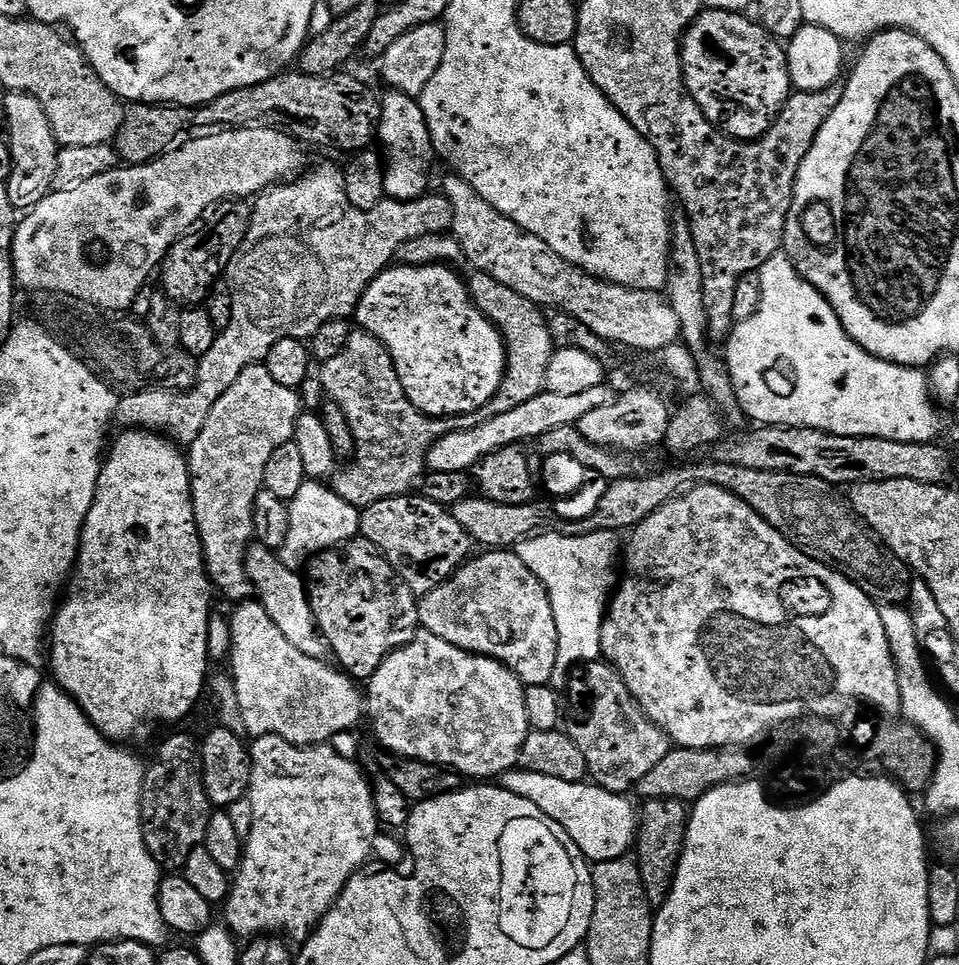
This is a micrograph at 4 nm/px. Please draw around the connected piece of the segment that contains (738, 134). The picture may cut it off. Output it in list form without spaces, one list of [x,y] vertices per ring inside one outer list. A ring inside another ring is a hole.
[[[715,10],[701,11],[696,21],[688,27],[684,33],[682,41],[682,59],[684,62],[684,84],[688,87],[688,93],[694,98],[694,102],[698,102],[698,106],[702,110],[702,114],[721,132],[727,136],[732,136],[736,140],[758,140],[764,136],[772,128],[772,124],[780,117],[780,112],[784,109],[784,104],[788,101],[788,97],[792,95],[794,89],[792,87],[792,79],[788,73],[788,53],[785,45],[776,37],[771,36],[764,25],[755,19],[747,20],[747,15],[738,12],[718,12]]]

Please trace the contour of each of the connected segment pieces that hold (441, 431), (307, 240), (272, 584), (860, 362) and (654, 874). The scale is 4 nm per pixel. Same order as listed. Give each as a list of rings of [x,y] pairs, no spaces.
[[[473,271],[471,275],[472,280],[470,276],[467,281],[468,292],[478,310],[486,313],[494,327],[503,334],[504,345],[508,351],[502,386],[498,394],[494,394],[494,398],[490,398],[490,402],[486,402],[486,406],[482,406],[478,411],[471,412],[469,416],[443,418],[422,414],[410,402],[410,398],[406,398],[406,390],[402,390],[402,382],[398,382],[398,370],[394,370],[390,350],[386,350],[386,346],[378,342],[378,338],[363,330],[353,331],[345,349],[336,358],[322,364],[324,376],[328,379],[327,395],[334,398],[338,406],[342,406],[342,414],[346,414],[346,422],[350,422],[350,430],[356,443],[356,459],[341,467],[331,477],[330,486],[336,491],[338,498],[346,498],[346,502],[350,502],[356,508],[363,510],[386,498],[409,495],[415,489],[412,487],[415,484],[417,487],[423,481],[428,468],[428,451],[434,446],[434,442],[438,442],[438,438],[458,430],[470,430],[498,414],[506,414],[506,410],[514,410],[514,406],[530,402],[530,398],[545,391],[546,372],[550,370],[554,345],[540,305],[530,302],[530,298],[522,298],[522,294],[510,290],[510,286],[502,286],[502,282],[498,282],[498,278],[490,278],[490,274]]]
[[[339,163],[337,165],[320,164],[313,172],[311,170],[305,171],[303,175],[291,182],[278,184],[275,188],[269,188],[267,192],[260,193],[258,199],[251,205],[252,221],[250,222],[250,230],[246,234],[242,246],[236,251],[232,261],[228,263],[226,279],[234,298],[234,318],[230,318],[230,326],[226,326],[217,335],[214,346],[210,346],[210,350],[206,350],[206,354],[199,357],[200,381],[197,382],[196,388],[190,389],[189,392],[167,392],[166,389],[160,388],[161,386],[149,386],[143,392],[121,395],[116,405],[115,423],[117,425],[119,423],[126,424],[122,426],[131,426],[136,430],[155,430],[157,433],[171,438],[177,445],[191,446],[194,438],[198,438],[198,434],[202,434],[202,426],[206,426],[206,418],[210,418],[210,410],[214,410],[214,402],[218,402],[218,398],[222,398],[222,394],[226,394],[226,390],[230,390],[230,386],[234,386],[234,382],[238,379],[238,374],[242,374],[242,370],[246,370],[252,364],[259,364],[264,361],[270,346],[274,346],[274,342],[278,342],[282,338],[307,341],[315,335],[320,327],[326,326],[332,320],[344,320],[351,317],[362,298],[364,288],[370,286],[370,282],[374,282],[374,278],[378,278],[378,274],[382,274],[385,268],[397,259],[397,252],[400,247],[405,246],[412,239],[440,233],[444,234],[451,229],[452,211],[450,210],[450,202],[442,194],[432,195],[425,194],[419,196],[416,200],[390,200],[385,198],[381,204],[374,206],[374,210],[363,212],[352,205],[350,198],[346,198],[344,170]]]
[[[258,542],[249,545],[244,566],[259,603],[264,605],[266,614],[274,618],[274,626],[278,626],[282,635],[297,650],[302,650],[302,654],[310,654],[310,658],[327,661],[330,649],[324,637],[320,635],[319,626],[316,625],[314,610],[308,601],[305,577],[297,569],[285,566],[273,549],[262,547]]]
[[[791,262],[784,264],[780,264],[776,268],[776,272],[780,275],[780,280],[784,285],[779,288],[778,285],[769,283],[766,288],[767,295],[765,295],[762,302],[760,312],[754,314],[754,318],[746,318],[739,321],[733,327],[732,334],[726,341],[726,349],[728,348],[728,356],[726,355],[728,373],[732,379],[736,397],[745,417],[749,421],[757,420],[755,423],[760,426],[779,424],[785,428],[813,428],[814,430],[822,430],[830,434],[838,434],[839,436],[877,436],[878,438],[890,438],[894,442],[933,443],[939,437],[936,435],[940,432],[939,410],[941,411],[941,409],[933,397],[929,377],[919,368],[907,368],[906,366],[891,364],[864,350],[846,332],[838,318],[838,314],[832,309],[828,299],[817,288],[810,286],[810,282],[806,282],[801,278],[796,272],[796,267]]]
[[[670,798],[650,800],[643,806],[645,808],[641,807],[638,812],[634,859],[640,865],[646,898],[653,906],[659,906],[666,902],[674,886],[674,878],[680,865],[680,855],[684,849],[690,808],[685,801]]]

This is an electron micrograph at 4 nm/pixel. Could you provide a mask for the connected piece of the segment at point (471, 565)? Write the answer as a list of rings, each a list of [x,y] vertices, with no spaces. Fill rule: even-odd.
[[[488,550],[483,554],[485,556],[480,556],[477,560],[472,558],[461,564],[460,567],[456,569],[455,574],[452,575],[445,584],[440,584],[434,590],[430,590],[430,594],[419,597],[420,628],[425,632],[434,634],[438,638],[442,638],[442,642],[450,642],[450,646],[458,646],[462,650],[474,653],[475,656],[489,656],[498,662],[502,662],[526,686],[534,684],[551,685],[554,666],[558,658],[558,626],[554,622],[554,610],[550,606],[548,592],[542,586],[542,582],[538,582],[536,575],[528,569],[526,562],[522,562],[522,558],[515,551]]]

